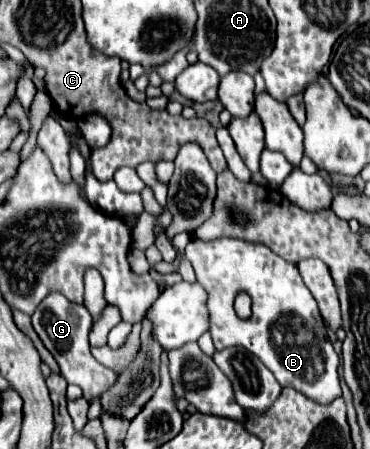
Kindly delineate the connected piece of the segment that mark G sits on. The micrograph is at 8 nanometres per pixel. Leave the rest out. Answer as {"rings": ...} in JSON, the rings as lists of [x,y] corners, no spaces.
{"rings":[[[51,291],[49,297],[45,297],[33,313],[33,329],[37,331],[43,345],[51,351],[51,355],[59,363],[61,375],[67,379],[67,383],[79,385],[83,389],[83,397],[89,403],[93,399],[101,399],[103,393],[117,383],[117,373],[103,367],[89,351],[87,335],[91,331],[91,323],[93,323],[93,317],[87,311],[87,307],[81,303],[69,301],[59,291]]]}

